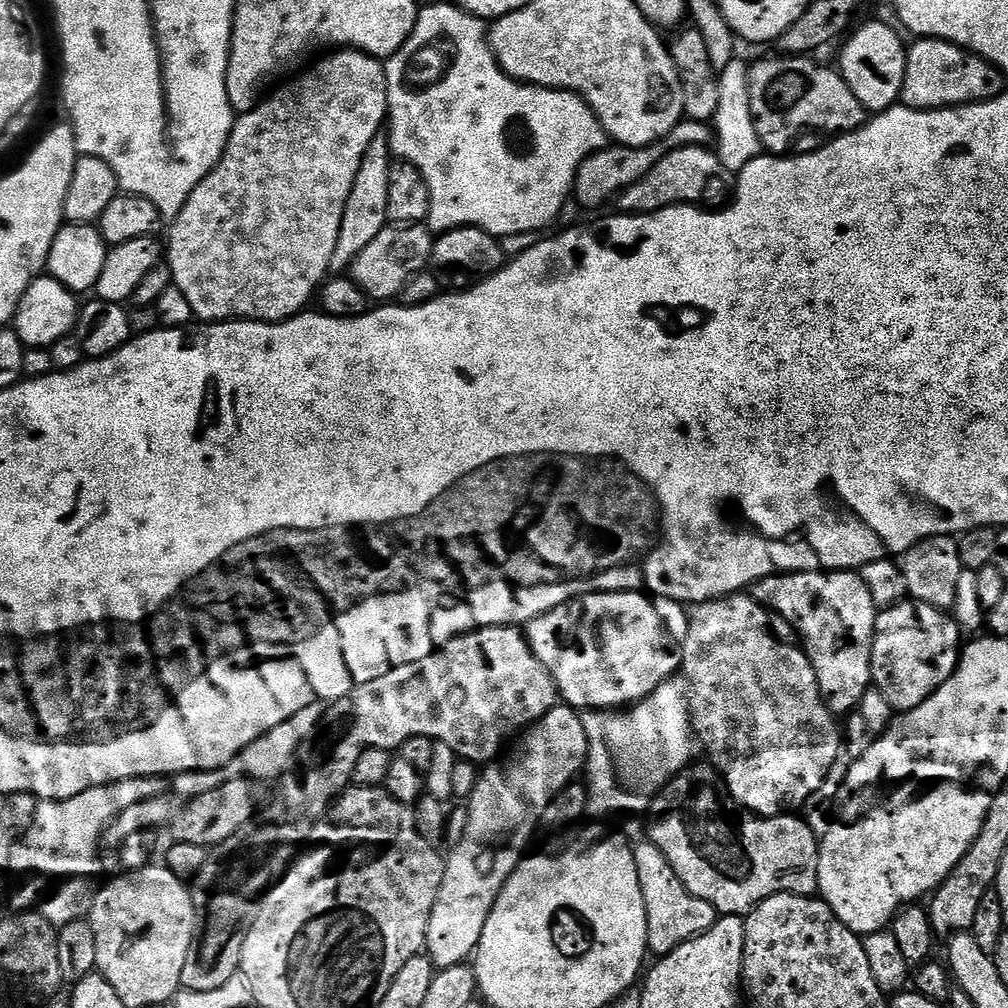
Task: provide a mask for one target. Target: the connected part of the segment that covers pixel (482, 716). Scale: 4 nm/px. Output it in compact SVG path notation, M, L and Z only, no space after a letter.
M495 624L492 628L476 628L473 632L455 636L426 658L392 668L382 674L382 678L358 684L341 700L331 701L308 743L296 751L296 762L292 769L275 781L276 793L272 801L265 808L263 805L252 820L246 822L246 826L226 838L226 842L208 859L191 885L194 910L199 920L186 966L182 966L181 989L186 992L218 990L218 986L226 986L226 982L230 982L230 978L240 971L242 942L246 942L246 934L250 934L250 926L254 926L254 918L258 918L260 904L268 889L288 873L301 851L300 844L309 843L317 824L328 815L337 797L353 783L354 766L362 750L398 750L406 738L428 736L450 746L459 759L484 766L501 755L502 749L509 743L508 736L515 737L521 730L535 724L557 703L558 689L554 678L528 645L527 635L519 627L502 624Z

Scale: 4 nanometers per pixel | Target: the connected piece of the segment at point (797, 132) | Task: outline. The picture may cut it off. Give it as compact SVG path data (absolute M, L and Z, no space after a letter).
M776 54L773 60L760 60L751 65L748 73L750 110L754 114L760 147L765 153L787 153L792 140L798 139L803 132L843 134L868 123L868 109L854 98L854 90L850 90L839 71L812 60L815 59L807 55Z

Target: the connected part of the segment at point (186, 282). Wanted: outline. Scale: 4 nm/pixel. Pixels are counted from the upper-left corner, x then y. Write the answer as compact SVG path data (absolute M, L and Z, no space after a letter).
M336 50L325 56L328 56L325 60L318 61L316 65L313 63L307 71L288 82L293 84L285 83L280 86L285 88L277 87L271 95L261 99L254 110L243 113L233 123L232 132L228 136L228 145L222 158L216 163L216 169L198 185L194 194L190 194L186 206L182 206L182 210L170 221L169 228L172 229L168 232L168 244L166 240L166 262L172 271L174 287L182 290L182 294L186 294L192 307L192 315L197 321L288 320L292 316L301 315L309 307L308 299L311 296L313 299L317 295L318 289L329 275L334 258L334 246L338 246L338 230L342 230L342 214L346 214L346 198L350 198L350 190L354 190L354 178L358 178L366 146L370 146L370 142L374 142L374 138L381 135L388 118L388 83L383 63L366 52Z

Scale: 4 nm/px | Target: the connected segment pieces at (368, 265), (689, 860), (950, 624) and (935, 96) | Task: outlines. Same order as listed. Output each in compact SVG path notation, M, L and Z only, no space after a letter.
M423 223L386 226L378 234L378 238L374 238L374 242L370 242L370 246L366 246L366 250L358 254L358 258L354 258L350 275L368 295L369 301L395 301L402 286L406 286L412 276L417 276L429 267L433 239L433 233Z
M703 762L693 763L684 769L682 775L678 775L673 780L668 781L663 789L656 793L656 799L652 802L652 807L647 813L648 816L648 836L647 839L654 845L658 846L658 850L662 850L666 854L666 858L670 862L670 866L674 870L674 874L678 874L678 878L686 886L686 890L690 890L690 894L694 894L698 898L702 898L702 902L710 902L710 906L716 908L717 913L726 916L743 917L745 914L757 908L763 900L770 898L774 894L772 888L772 872L808 872L815 874L818 870L818 858L820 857L820 840L814 834L814 830L810 830L810 826L799 815L785 814L782 816L757 816L754 812L749 812L747 808L741 806L738 801L728 793L723 780L720 779L715 768L711 763Z
M905 598L892 607L883 609L876 617L876 637L872 639L872 684L890 702L893 713L903 714L914 710L930 698L954 674L962 651L962 629L945 609L929 604L918 604Z
M920 38L916 45L907 49L906 74L902 82L900 100L905 108L955 108L969 102L993 100L1000 95L1002 73L987 60L976 57L972 52L963 51L949 40Z

